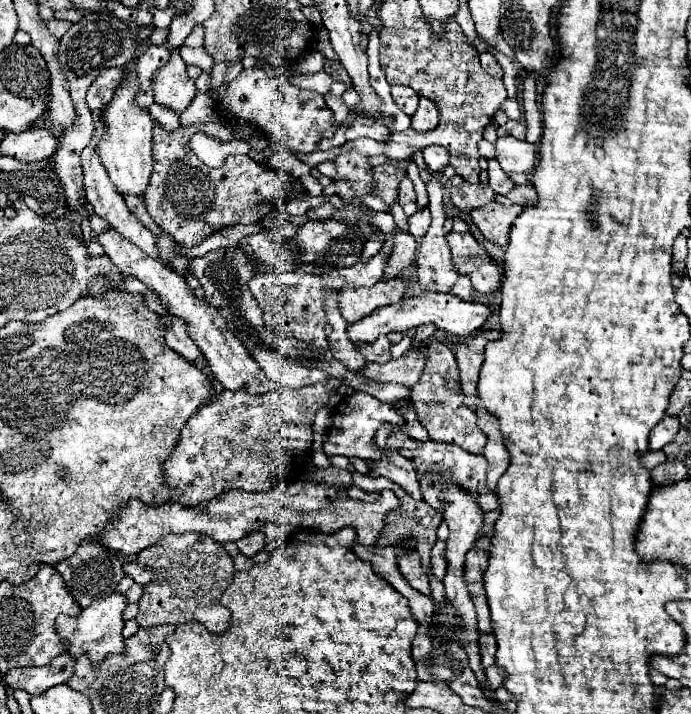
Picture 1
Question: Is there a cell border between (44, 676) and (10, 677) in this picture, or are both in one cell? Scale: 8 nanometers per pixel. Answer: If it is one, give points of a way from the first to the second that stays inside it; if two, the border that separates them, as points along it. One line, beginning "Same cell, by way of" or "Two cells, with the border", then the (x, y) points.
Same cell, by way of (20, 685)

